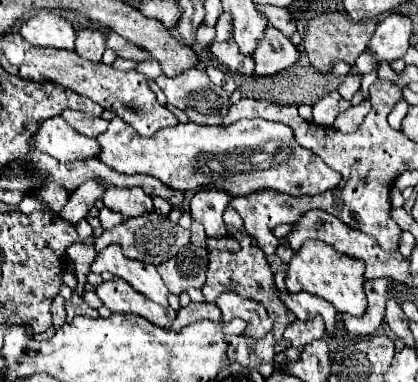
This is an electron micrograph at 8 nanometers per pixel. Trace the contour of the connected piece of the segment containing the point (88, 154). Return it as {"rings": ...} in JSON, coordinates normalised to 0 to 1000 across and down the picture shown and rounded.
{"rings":[[[146,301],[103,317],[79,359],[79,385],[132,411],[141,427],[203,421],[237,401],[237,374],[184,348]]]}

